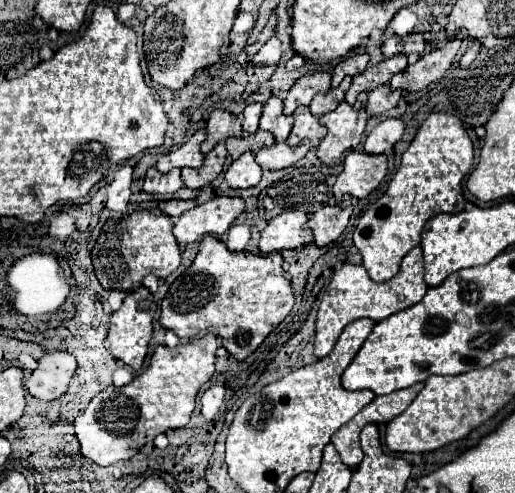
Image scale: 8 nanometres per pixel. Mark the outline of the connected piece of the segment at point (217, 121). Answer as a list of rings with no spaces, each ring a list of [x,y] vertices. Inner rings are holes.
[[[213,110],[207,122],[207,138],[201,144],[201,152],[207,154],[209,150],[213,150],[215,144],[223,142],[229,136],[241,136],[241,122],[237,116],[233,116],[227,110]]]

